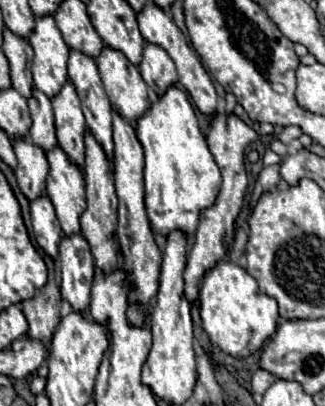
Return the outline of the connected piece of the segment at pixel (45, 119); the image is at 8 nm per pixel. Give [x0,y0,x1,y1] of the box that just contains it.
[27,87,57,151]

